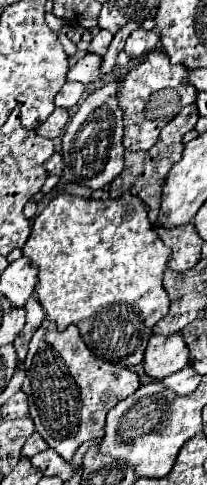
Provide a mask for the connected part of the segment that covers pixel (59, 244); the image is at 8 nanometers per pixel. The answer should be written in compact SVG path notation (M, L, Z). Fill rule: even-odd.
M125 192L117 200L87 200L81 196L59 194L33 218L31 236L23 246L23 254L39 268L35 296L41 302L47 320L53 320L59 330L75 324L85 346L105 362L125 368L143 362L153 326L167 314L171 304L161 282L171 250L153 232L147 218L147 206L137 196Z

